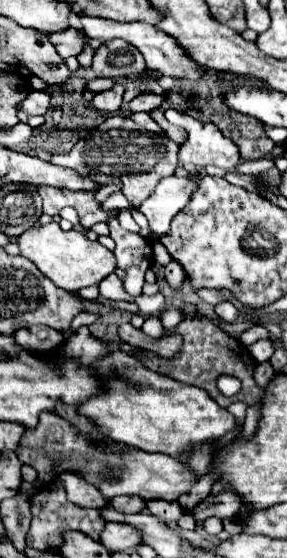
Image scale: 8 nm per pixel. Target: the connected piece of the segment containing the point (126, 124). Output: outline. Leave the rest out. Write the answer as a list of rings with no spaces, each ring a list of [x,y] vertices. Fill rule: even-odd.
[[[112,115],[100,127],[92,129],[88,137],[80,139],[70,153],[54,155],[50,161],[74,169],[98,185],[118,185],[130,205],[136,207],[152,195],[160,179],[176,171],[178,145],[166,135],[138,129],[128,117]]]

